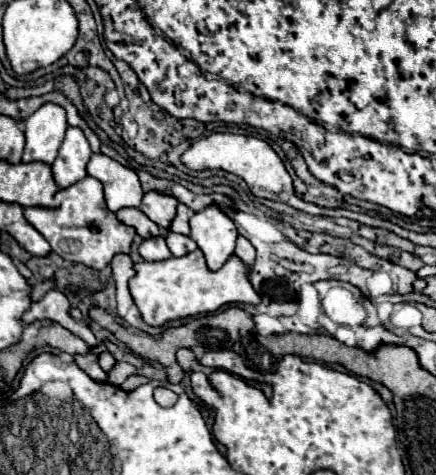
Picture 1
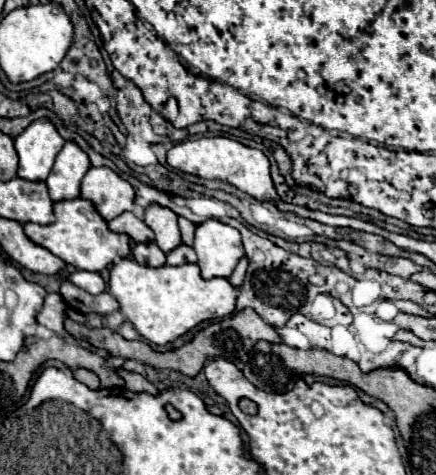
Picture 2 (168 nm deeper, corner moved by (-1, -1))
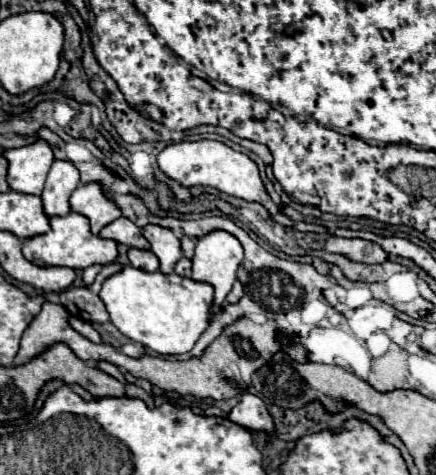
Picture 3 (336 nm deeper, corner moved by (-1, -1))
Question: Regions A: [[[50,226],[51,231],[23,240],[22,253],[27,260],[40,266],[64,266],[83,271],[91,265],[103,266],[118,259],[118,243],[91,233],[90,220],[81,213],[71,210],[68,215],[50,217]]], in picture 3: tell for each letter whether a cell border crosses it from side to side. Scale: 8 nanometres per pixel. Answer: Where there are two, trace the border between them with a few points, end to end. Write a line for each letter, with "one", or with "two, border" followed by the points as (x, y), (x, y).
A: one

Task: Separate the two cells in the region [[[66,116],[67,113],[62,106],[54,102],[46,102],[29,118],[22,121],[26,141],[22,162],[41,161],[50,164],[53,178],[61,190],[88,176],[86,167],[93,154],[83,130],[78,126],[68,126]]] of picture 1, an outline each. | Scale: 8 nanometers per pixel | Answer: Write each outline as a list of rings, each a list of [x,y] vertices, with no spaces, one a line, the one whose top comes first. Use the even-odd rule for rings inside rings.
[[[46,102],[22,121],[25,146],[22,162],[41,161],[52,165],[68,128],[67,113],[54,102]]]
[[[68,126],[57,158],[51,165],[59,189],[65,189],[88,176],[86,167],[92,154],[83,130],[78,126]]]

